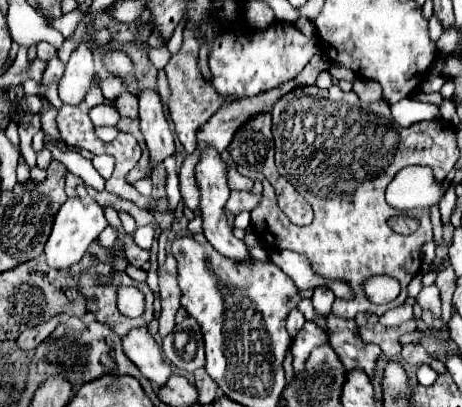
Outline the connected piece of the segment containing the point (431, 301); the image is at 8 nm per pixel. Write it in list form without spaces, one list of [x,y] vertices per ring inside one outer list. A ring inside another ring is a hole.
[[[437,286],[423,288],[421,294],[417,296],[417,302],[421,304],[423,310],[431,310],[431,314],[433,314],[431,328],[433,330],[441,330],[445,326],[445,322],[441,320],[441,296],[439,296],[439,288]]]

